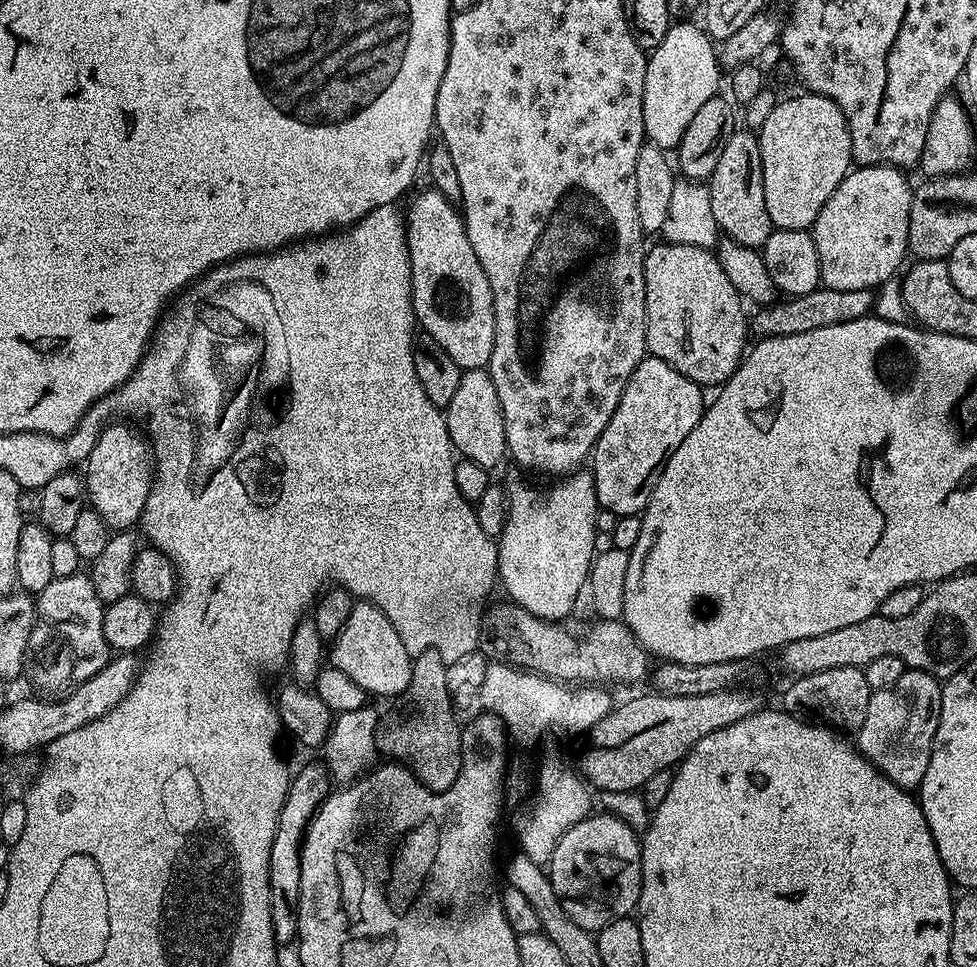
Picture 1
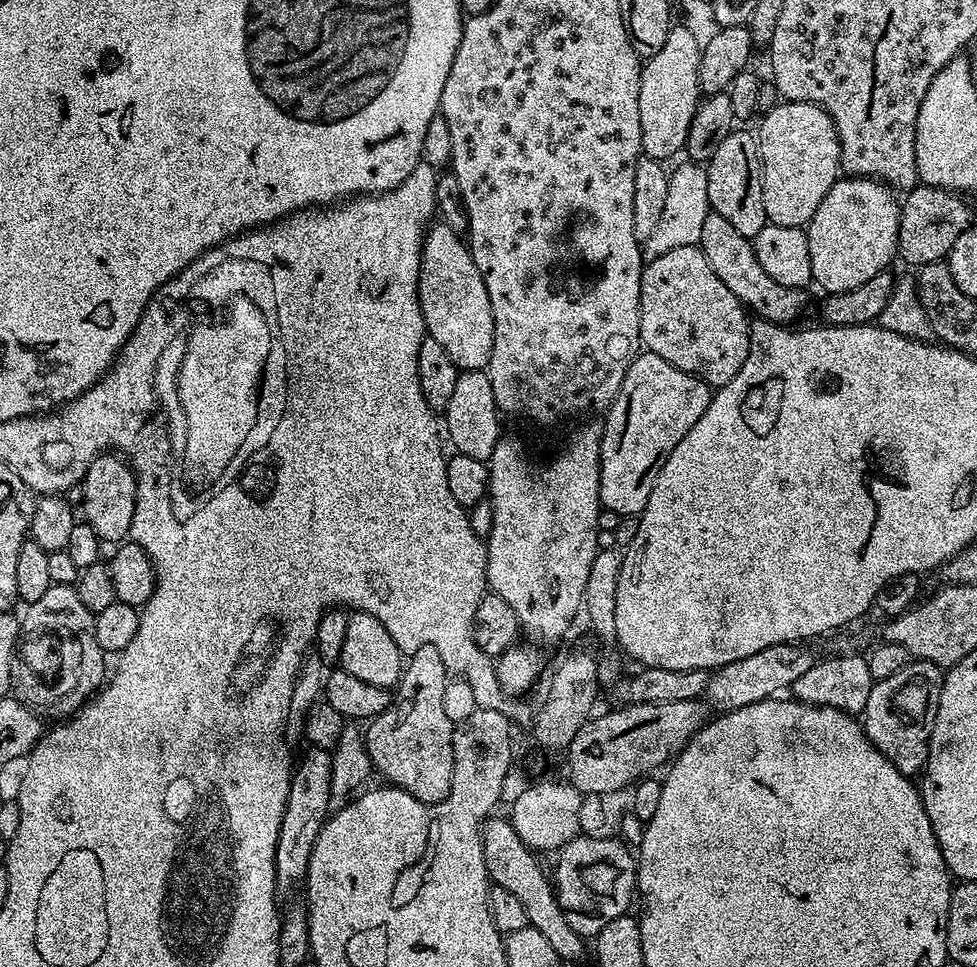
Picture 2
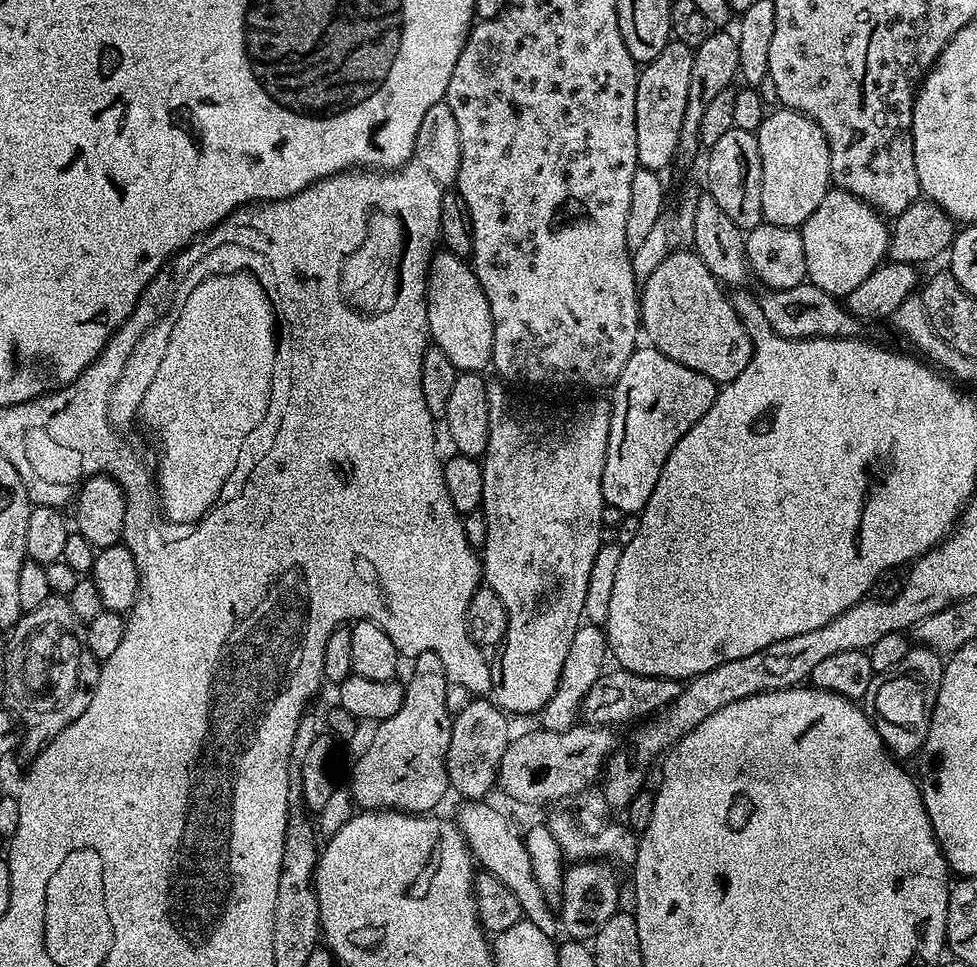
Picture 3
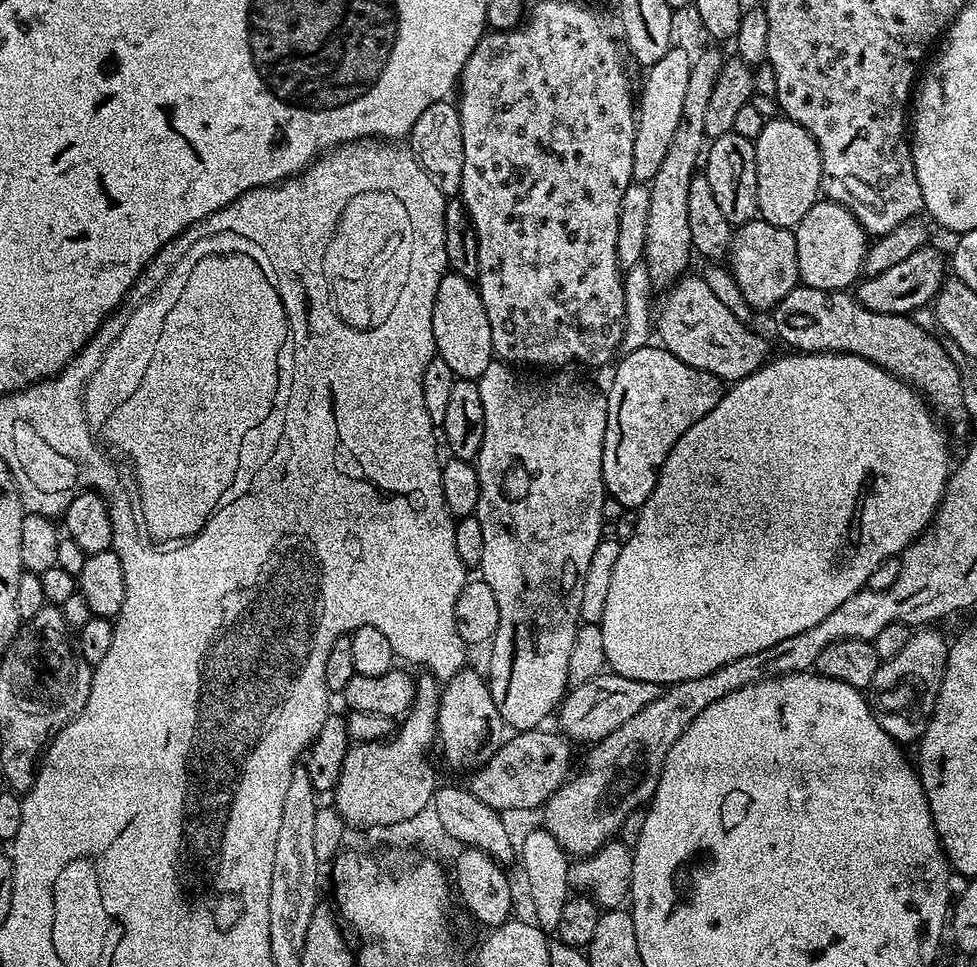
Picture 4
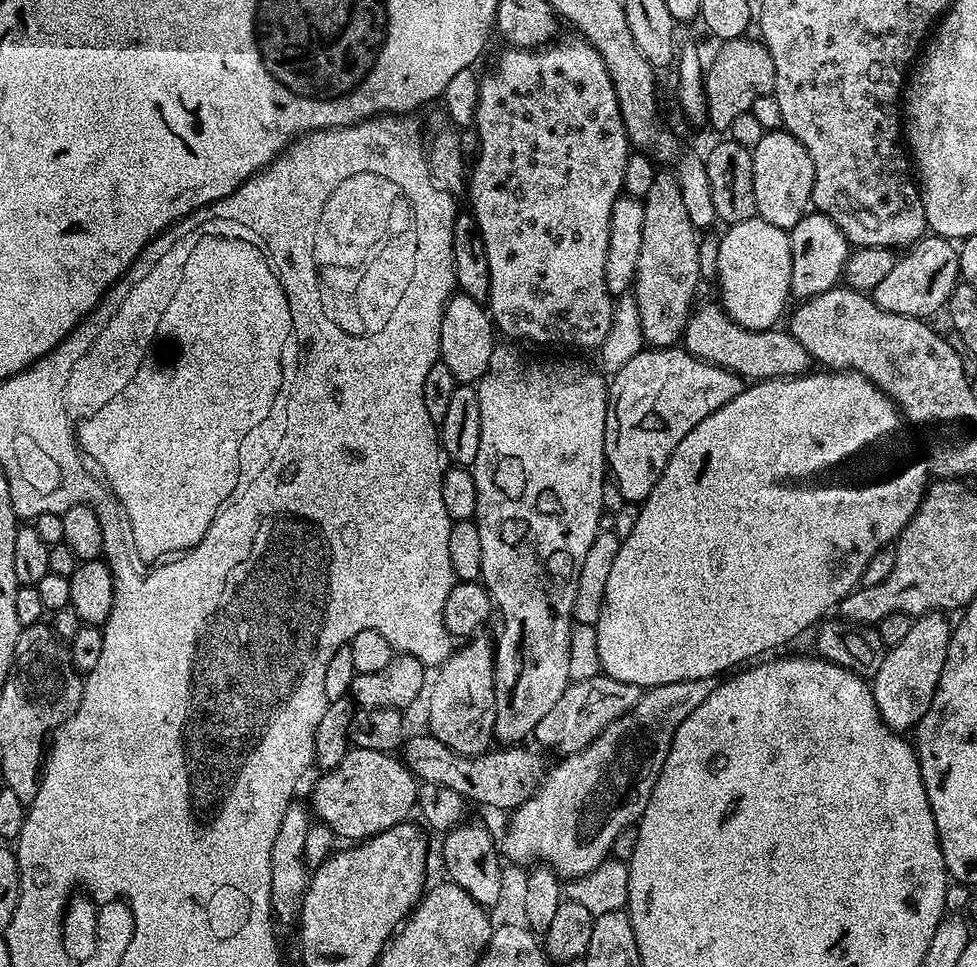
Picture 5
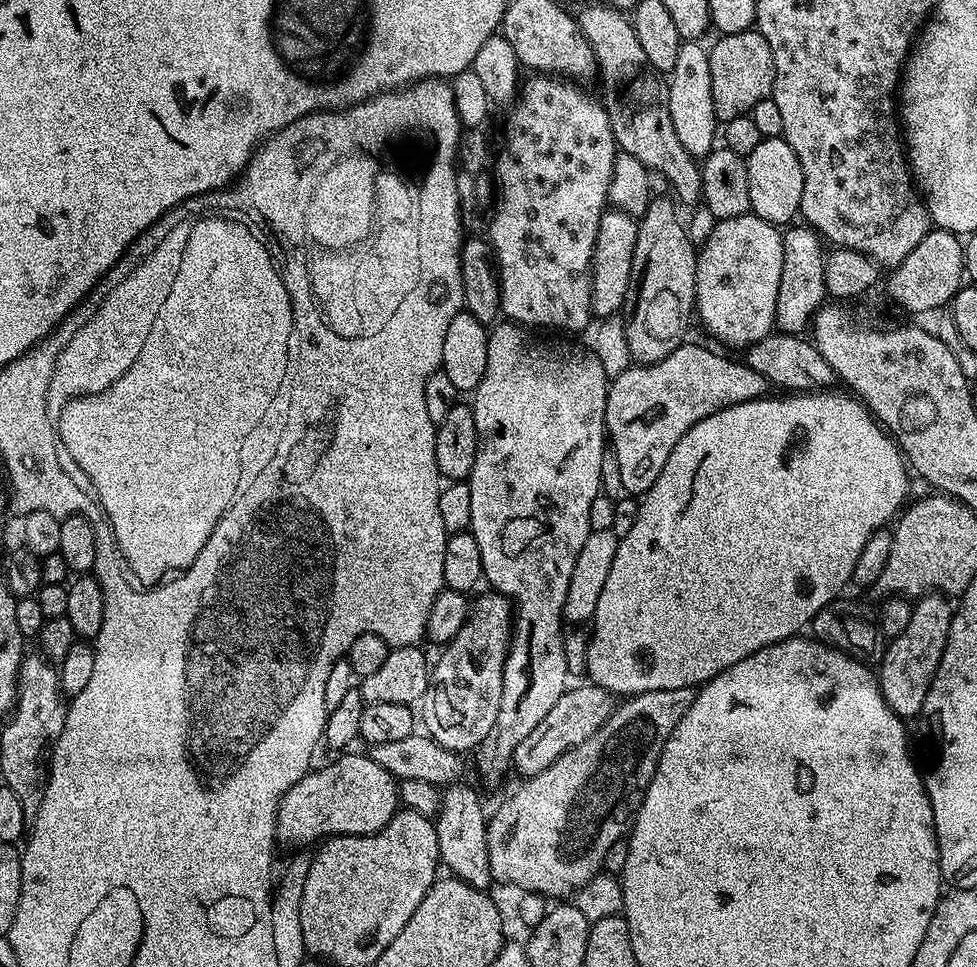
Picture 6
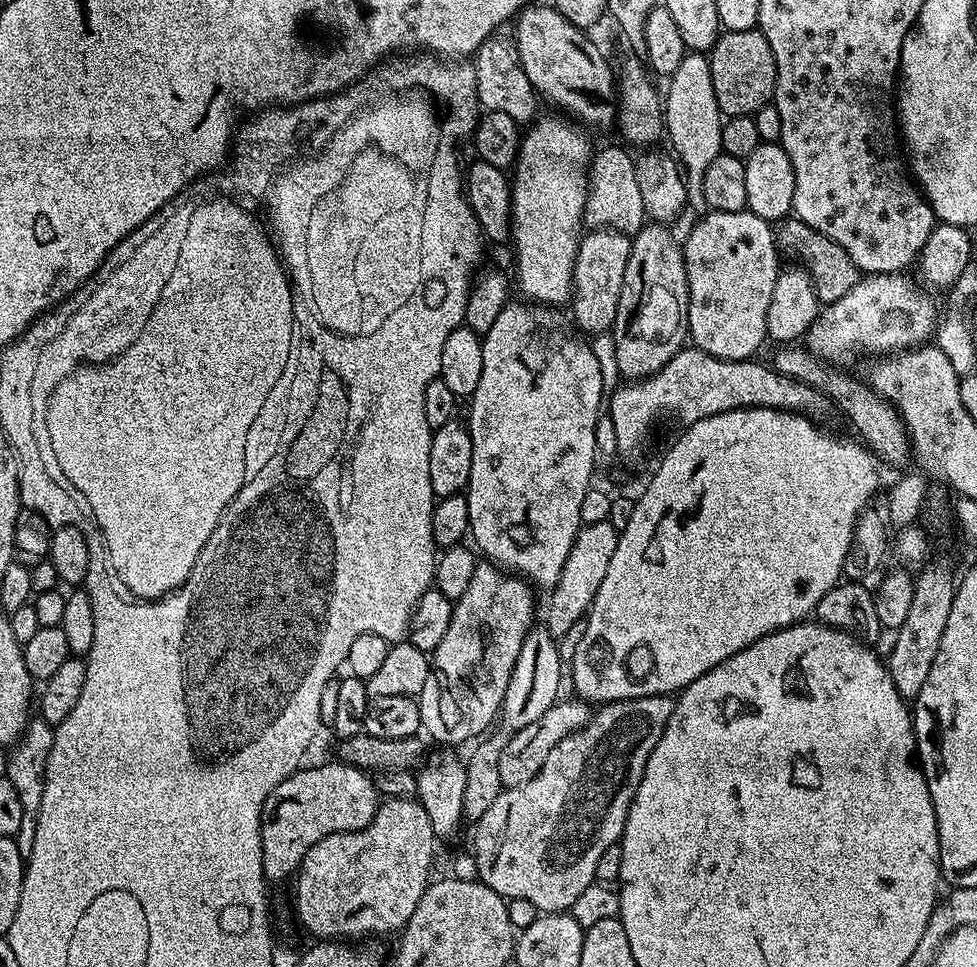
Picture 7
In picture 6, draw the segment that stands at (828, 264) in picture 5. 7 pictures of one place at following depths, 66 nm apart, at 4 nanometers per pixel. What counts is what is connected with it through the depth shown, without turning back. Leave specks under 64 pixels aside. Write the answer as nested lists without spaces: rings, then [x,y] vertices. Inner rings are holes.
[[[805,224],[791,225],[782,235],[783,264],[775,307],[776,328],[779,332],[801,335],[811,325],[828,296],[825,286],[826,248],[820,234]]]

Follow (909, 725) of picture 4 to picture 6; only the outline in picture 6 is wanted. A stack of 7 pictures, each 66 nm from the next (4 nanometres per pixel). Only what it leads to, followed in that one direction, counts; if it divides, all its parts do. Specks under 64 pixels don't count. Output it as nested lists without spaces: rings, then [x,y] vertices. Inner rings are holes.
[[[943,594],[919,597],[912,604],[910,622],[906,630],[887,641],[884,656],[878,665],[878,679],[882,698],[886,698],[890,710],[894,710],[896,716],[920,716],[922,706],[926,702],[926,694],[930,690],[930,682],[934,682],[938,662],[942,662],[942,650],[946,650],[946,638],[950,634],[953,611],[953,601]]]

